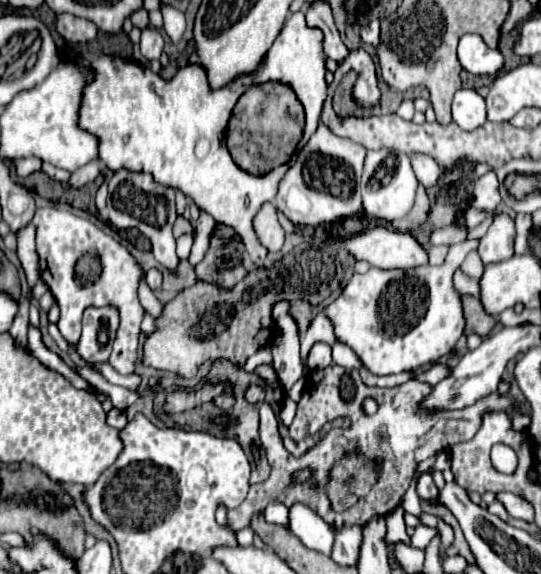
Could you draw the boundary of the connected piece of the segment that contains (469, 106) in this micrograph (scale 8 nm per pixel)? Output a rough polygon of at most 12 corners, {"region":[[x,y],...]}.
{"region":[[474,89],[454,95],[452,119],[464,131],[486,123],[486,103]]}

